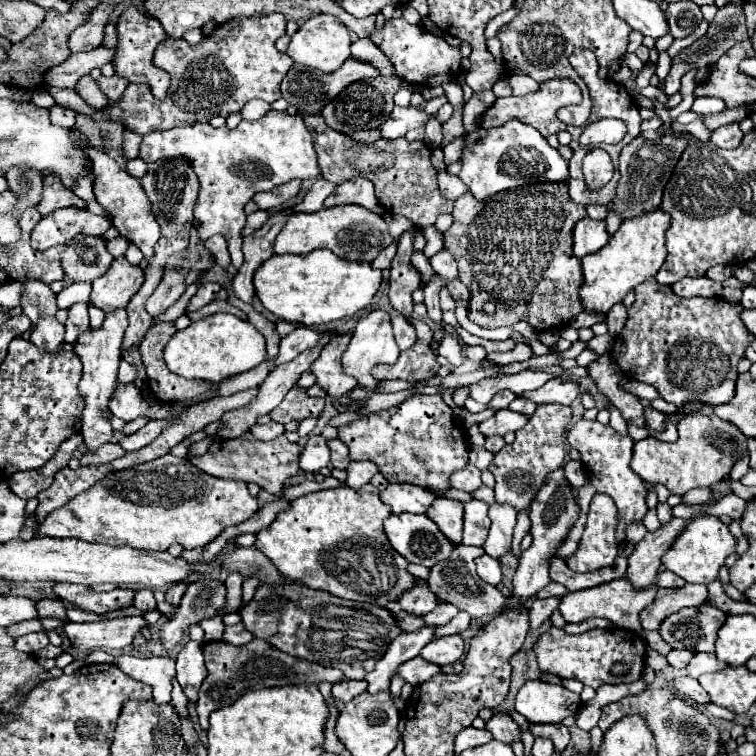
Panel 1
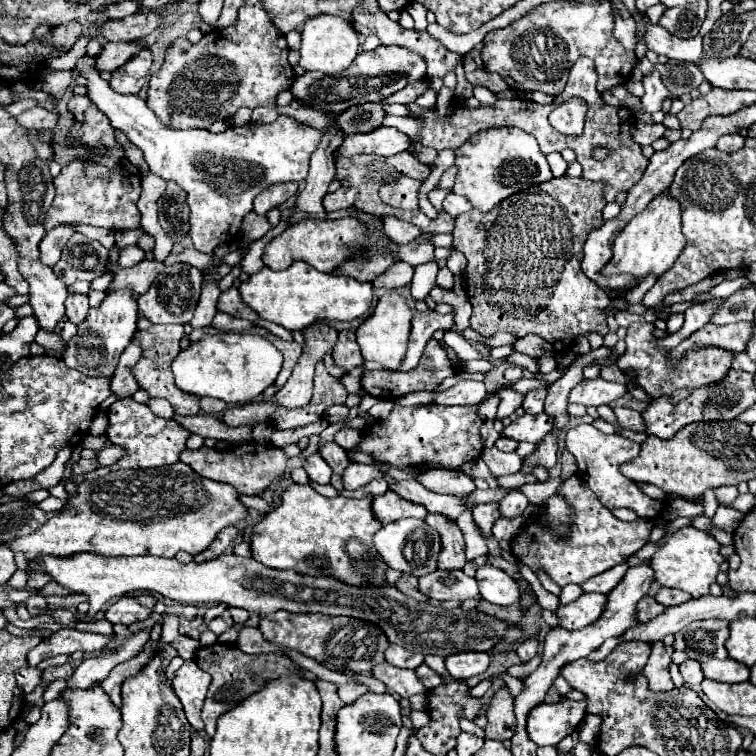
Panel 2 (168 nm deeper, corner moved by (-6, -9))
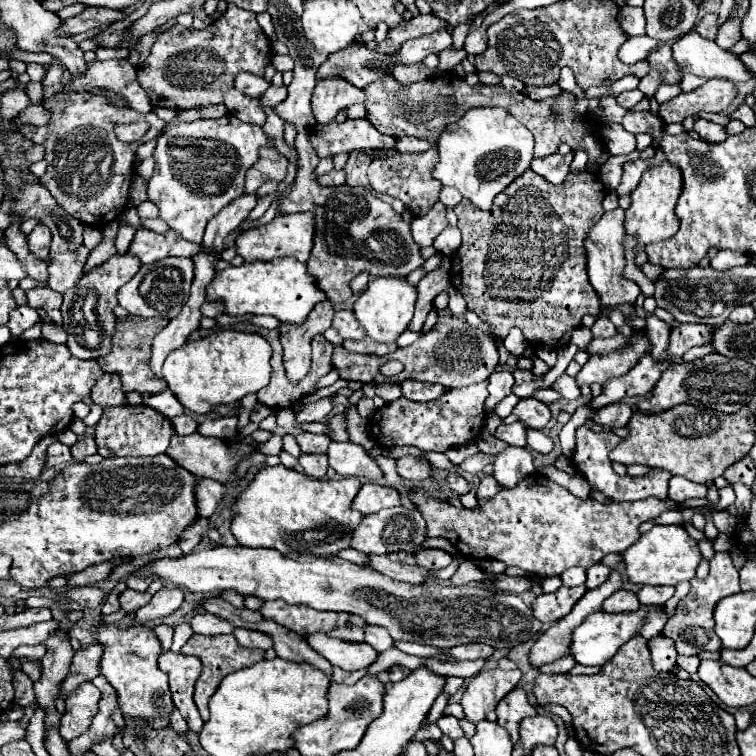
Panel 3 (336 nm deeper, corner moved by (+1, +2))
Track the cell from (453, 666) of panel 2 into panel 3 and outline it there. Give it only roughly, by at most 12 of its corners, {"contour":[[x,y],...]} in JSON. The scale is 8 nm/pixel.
{"contour":[[482,643],[458,645],[448,649],[448,657],[462,659],[488,659],[494,649]]}

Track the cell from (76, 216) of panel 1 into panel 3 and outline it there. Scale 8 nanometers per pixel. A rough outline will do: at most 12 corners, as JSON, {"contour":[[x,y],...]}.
{"contour":[[36,225],[28,247],[40,259],[48,259],[52,233]]}

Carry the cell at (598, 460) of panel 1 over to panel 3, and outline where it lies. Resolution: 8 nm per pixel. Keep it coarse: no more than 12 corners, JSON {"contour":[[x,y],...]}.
{"contour":[[576,429],[574,467],[614,501],[666,499],[670,473],[620,477],[612,431]]}

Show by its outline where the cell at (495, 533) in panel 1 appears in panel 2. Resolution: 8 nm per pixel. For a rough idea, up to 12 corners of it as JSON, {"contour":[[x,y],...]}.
{"contour":[[509,490],[501,500],[503,518],[525,512],[529,500],[519,490]]}

